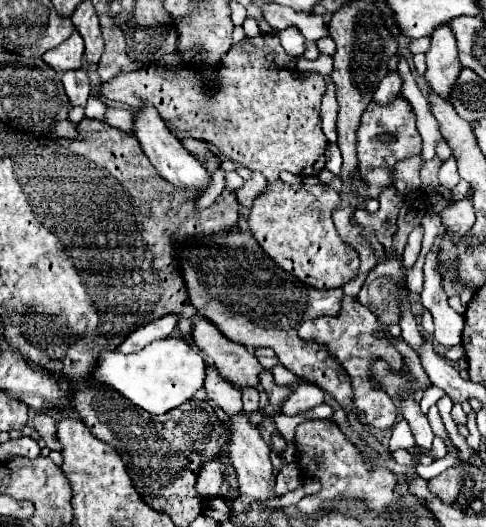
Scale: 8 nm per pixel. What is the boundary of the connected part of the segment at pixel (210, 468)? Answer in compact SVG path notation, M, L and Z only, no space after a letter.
M206 462L198 470L198 480L196 480L196 492L202 498L212 498L216 496L218 488L224 482L224 466L220 462Z

